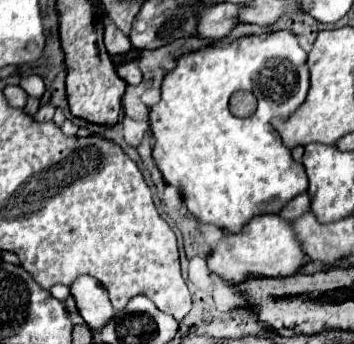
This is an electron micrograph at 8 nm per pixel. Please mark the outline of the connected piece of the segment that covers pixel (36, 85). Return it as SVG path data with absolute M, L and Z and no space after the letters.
M31 75L31 77L23 77L19 81L19 85L31 95L31 97L41 97L43 91L45 91L45 83L39 75Z

